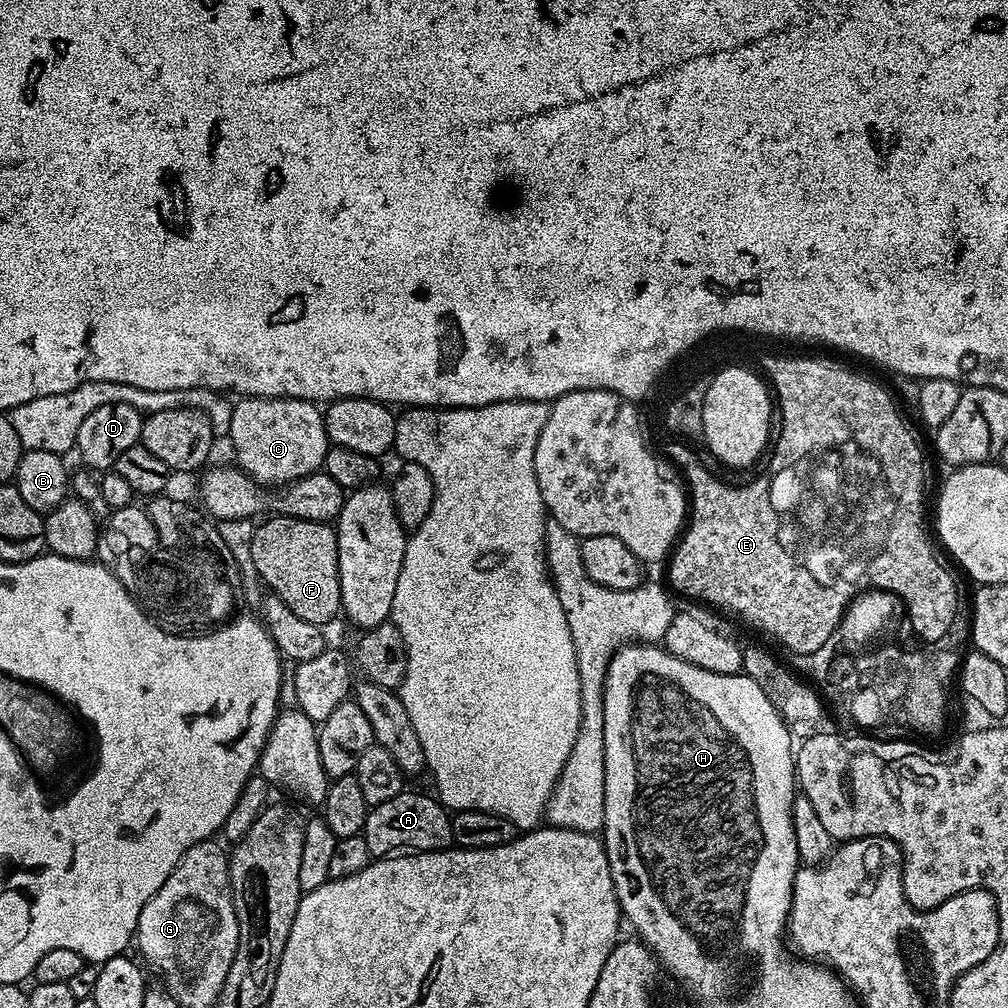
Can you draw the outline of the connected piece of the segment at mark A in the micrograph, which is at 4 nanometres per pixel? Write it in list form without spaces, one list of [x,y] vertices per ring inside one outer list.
[[[405,790],[390,798],[390,802],[377,804],[369,811],[362,835],[368,847],[368,855],[372,858],[391,857],[399,853],[396,852],[399,848],[434,852],[453,843],[452,816],[435,795],[423,796],[420,792]]]

